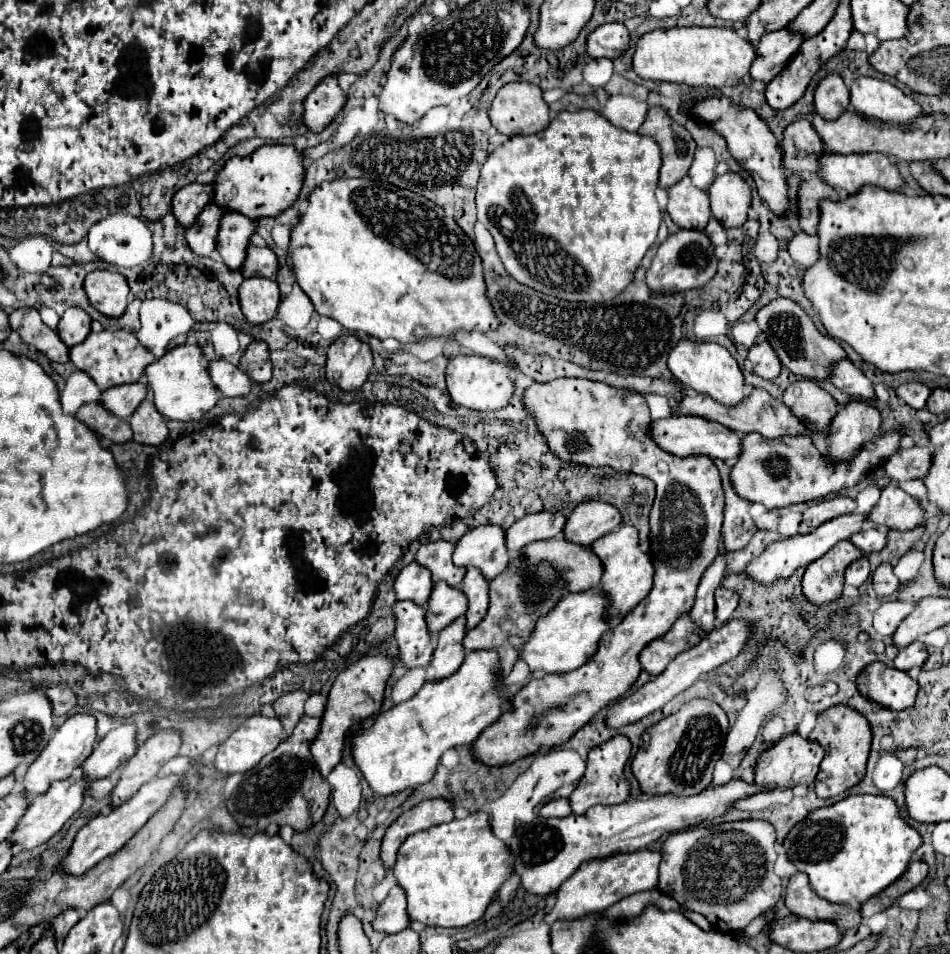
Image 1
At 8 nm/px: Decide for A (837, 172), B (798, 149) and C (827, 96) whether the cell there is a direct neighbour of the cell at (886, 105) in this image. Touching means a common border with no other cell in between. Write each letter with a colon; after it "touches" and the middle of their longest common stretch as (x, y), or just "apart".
A: apart
B: apart
C: touches (849, 97)

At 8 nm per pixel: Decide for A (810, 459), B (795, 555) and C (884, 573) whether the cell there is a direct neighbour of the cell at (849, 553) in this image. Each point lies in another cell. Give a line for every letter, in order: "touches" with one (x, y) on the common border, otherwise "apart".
A: apart
B: touches (827, 551)
C: apart

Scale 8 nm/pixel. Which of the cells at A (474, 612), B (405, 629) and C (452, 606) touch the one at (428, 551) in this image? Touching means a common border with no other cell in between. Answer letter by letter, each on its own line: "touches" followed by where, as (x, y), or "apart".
A: touches (463, 577)
B: apart
C: touches (447, 583)

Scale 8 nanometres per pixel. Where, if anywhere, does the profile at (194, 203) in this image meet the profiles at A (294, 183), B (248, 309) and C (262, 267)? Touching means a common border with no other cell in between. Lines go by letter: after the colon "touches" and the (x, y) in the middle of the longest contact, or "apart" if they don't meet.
A: touches (212, 192)
B: apart
C: apart

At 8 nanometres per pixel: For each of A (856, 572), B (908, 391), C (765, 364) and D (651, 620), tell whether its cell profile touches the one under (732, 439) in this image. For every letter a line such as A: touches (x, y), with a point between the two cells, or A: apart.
A: apart
B: apart
C: apart
D: touches (670, 451)

